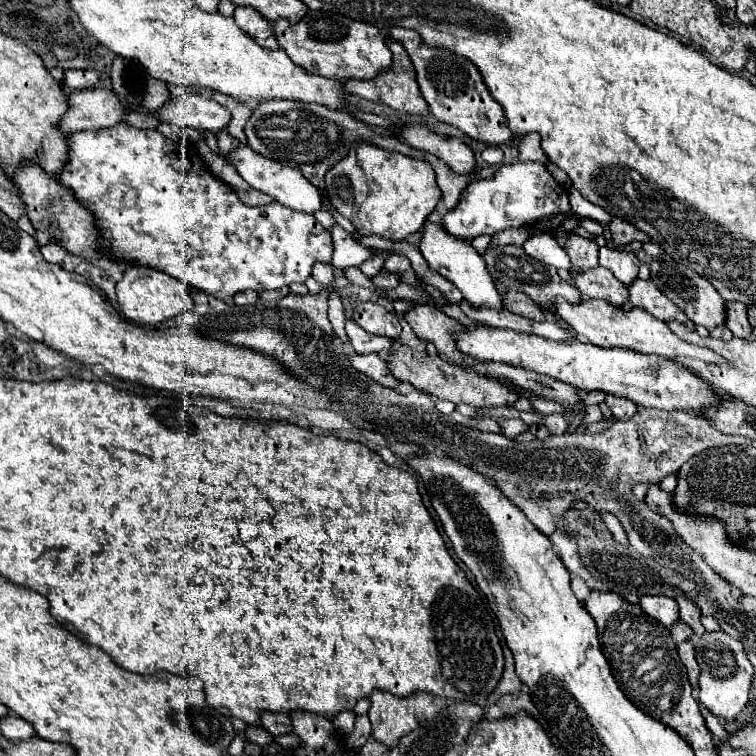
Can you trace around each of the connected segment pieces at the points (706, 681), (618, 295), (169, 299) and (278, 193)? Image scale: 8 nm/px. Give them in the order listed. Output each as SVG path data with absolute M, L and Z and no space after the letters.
M706 632L704 636L694 636L692 644L696 648L696 660L700 666L698 702L714 716L726 722L734 722L750 702L750 688L754 678L754 668L746 658L744 646L726 632Z
M570 266L570 276L574 280L574 286L586 298L602 298L616 308L620 308L628 298L628 288L622 286L622 282L618 282L614 274L602 266L586 272L574 270L574 266Z
M146 266L126 268L122 274L122 280L116 284L116 296L118 296L118 306L120 306L122 314L130 322L140 324L140 326L156 326L194 306L186 282L182 282L180 278L174 278L170 274L158 272L154 268L146 268Z
M240 144L236 150L228 152L224 156L230 164L234 164L236 172L256 190L260 192L266 192L268 196L272 196L278 204L284 204L292 210L298 210L298 212L306 212L306 214L314 214L316 210L320 210L320 204L322 204L322 196L318 192L318 188L314 184L310 184L302 174L300 170L296 168L288 168L288 166L280 166L280 162L274 162L270 158L264 158L262 154L250 150L250 146L246 144Z

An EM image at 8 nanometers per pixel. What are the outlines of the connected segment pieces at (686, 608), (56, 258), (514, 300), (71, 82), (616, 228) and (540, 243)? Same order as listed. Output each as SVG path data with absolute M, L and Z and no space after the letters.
M676 598L676 602L680 606L680 620L686 622L696 634L704 634L706 630L704 630L702 622L700 622L700 612L698 612L696 604L690 602L688 598Z
M46 244L40 248L42 250L42 256L48 260L48 262L54 262L54 264L62 264L64 256L66 256L66 250L62 250L62 246L58 244Z
M506 290L504 292L504 308L514 312L514 314L522 314L524 318L530 320L544 320L542 308L538 308L526 294L522 292L514 292L514 290Z
M66 70L64 84L74 90L94 88L96 82L98 82L98 74L94 70Z
M612 218L612 222L608 224L608 228L612 232L612 242L616 246L626 246L626 244L636 242L636 240L638 242L648 242L650 240L646 232L638 230L636 226L632 226L630 222L626 222L622 218Z
M536 234L532 238L528 238L524 242L524 250L526 254L530 254L532 258L544 262L544 264L550 264L554 268L564 268L568 270L570 266L570 258L566 254L566 250L556 242L554 236L550 234Z

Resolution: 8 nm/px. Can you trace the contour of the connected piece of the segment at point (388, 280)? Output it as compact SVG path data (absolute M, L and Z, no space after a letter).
M382 270L382 272L378 272L378 274L372 278L372 284L374 284L376 288L380 288L380 290L390 290L390 288L398 286L400 280L398 280L398 274L388 272L388 270Z

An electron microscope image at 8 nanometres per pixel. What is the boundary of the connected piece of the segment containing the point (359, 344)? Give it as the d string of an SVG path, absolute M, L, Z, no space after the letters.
M346 320L346 334L348 334L348 340L354 346L354 350L360 352L360 354L382 352L382 350L388 350L392 346L392 340L390 338L368 334L354 320Z

